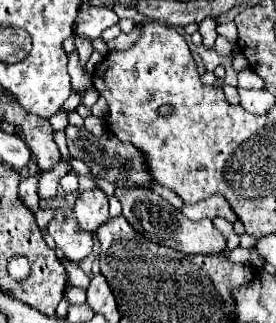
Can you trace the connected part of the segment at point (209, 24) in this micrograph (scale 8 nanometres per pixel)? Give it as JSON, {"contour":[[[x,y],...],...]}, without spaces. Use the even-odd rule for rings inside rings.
{"contour":[[[208,18],[204,22],[200,22],[200,34],[204,38],[204,46],[214,46],[214,40],[216,40],[216,26],[218,26],[218,20],[216,18]]]}

